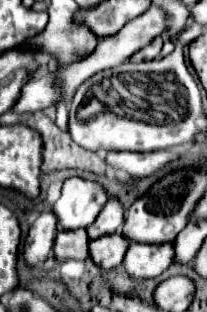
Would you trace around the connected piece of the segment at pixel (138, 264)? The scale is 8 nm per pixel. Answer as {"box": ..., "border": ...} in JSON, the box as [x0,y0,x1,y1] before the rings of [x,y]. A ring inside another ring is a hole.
{"box":[123,244,175,278],"border":[[[131,244],[123,260],[133,278],[157,278],[175,260],[175,244]]]}

